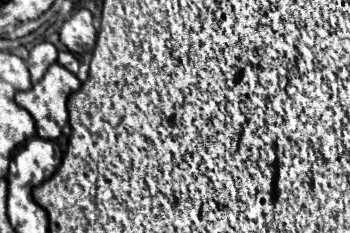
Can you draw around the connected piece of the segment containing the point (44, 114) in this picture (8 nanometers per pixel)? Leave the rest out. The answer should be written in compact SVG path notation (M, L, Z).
M58 62L52 64L48 68L48 72L44 74L44 78L34 84L30 90L26 92L18 92L16 94L16 104L22 106L32 118L34 118L34 124L36 124L36 134L40 138L46 138L46 140L56 140L60 134L62 134L62 128L64 124L68 122L68 96L78 92L80 90L80 80L76 78L76 74L72 74L70 70L66 70L64 66L60 66Z

